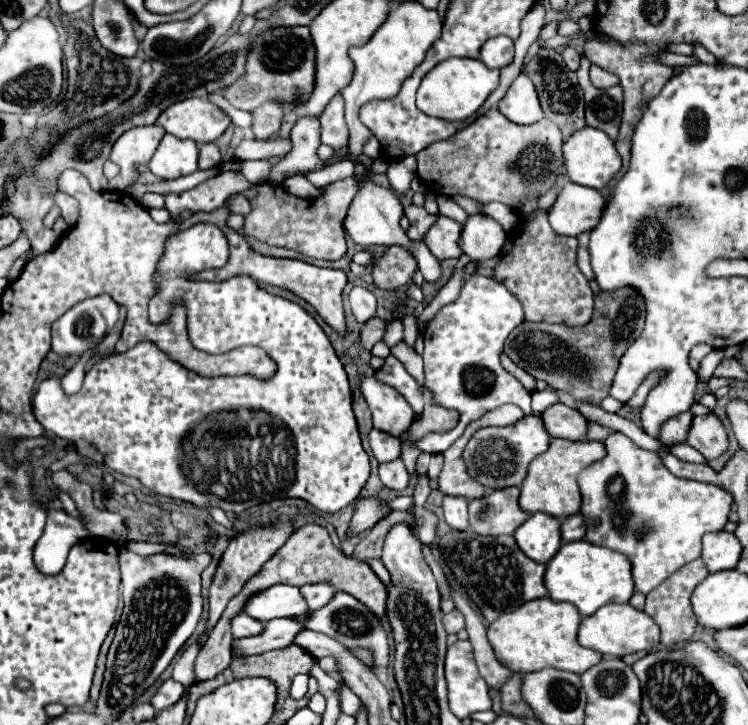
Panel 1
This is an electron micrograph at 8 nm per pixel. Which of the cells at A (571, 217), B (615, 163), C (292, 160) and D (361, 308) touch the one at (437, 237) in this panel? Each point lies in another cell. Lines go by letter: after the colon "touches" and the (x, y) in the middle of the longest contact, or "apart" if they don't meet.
A: apart
B: apart
C: apart
D: apart

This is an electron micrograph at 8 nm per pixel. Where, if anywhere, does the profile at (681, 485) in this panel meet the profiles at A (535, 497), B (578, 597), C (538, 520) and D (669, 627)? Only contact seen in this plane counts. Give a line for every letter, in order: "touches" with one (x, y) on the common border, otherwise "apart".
A: touches (581, 470)
B: touches (617, 552)
C: apart
D: touches (671, 574)

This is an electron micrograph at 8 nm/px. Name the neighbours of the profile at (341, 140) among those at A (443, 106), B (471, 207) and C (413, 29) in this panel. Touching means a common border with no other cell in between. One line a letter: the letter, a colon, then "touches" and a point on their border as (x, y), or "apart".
A: apart
B: apart
C: touches (345, 120)

